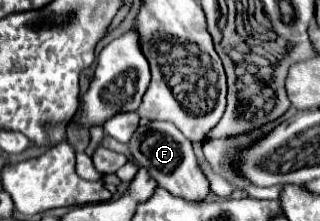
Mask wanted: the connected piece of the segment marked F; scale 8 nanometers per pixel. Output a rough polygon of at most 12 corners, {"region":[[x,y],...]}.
{"region":[[170,122],[140,126],[130,154],[188,202],[210,192],[190,140]]}

